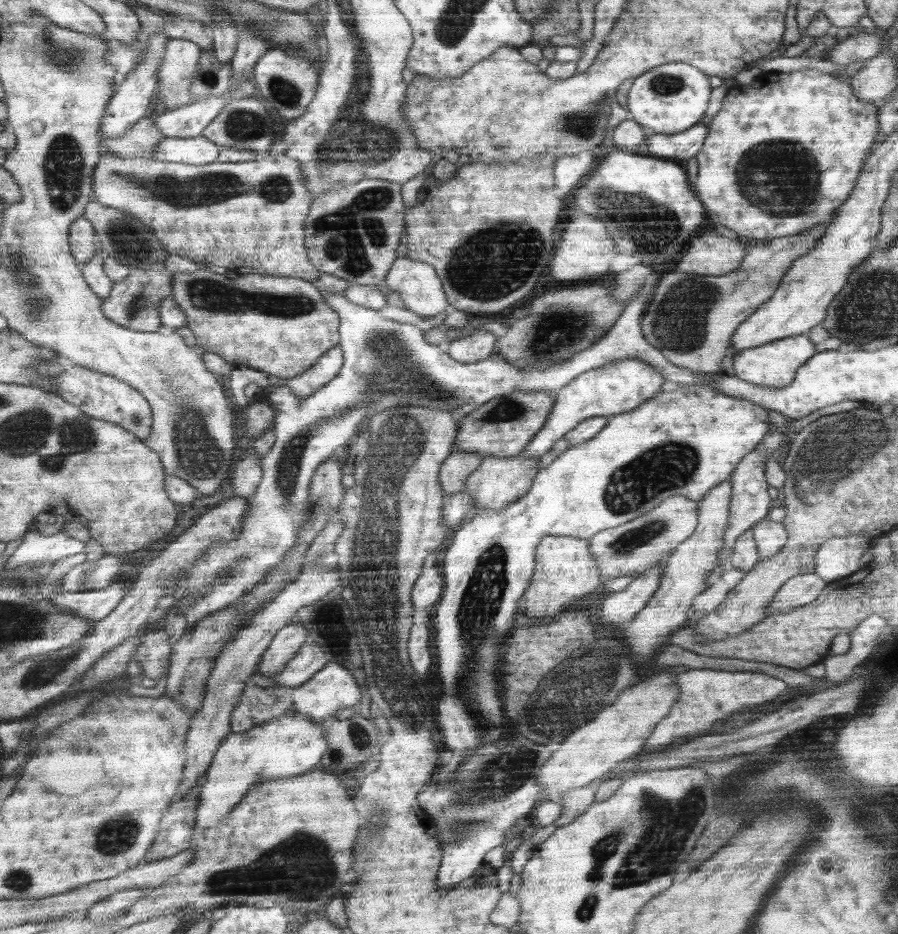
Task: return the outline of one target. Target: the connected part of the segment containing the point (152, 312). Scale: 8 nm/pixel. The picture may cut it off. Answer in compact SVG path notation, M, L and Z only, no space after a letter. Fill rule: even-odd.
M135 270L130 277L122 282L115 282L110 297L105 299L104 312L110 320L141 332L159 332L165 330L160 306L166 298L174 297L174 272L160 272L160 270Z

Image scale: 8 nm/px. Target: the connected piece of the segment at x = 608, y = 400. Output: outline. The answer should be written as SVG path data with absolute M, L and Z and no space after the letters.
M636 357L612 361L612 363L576 375L574 380L558 390L553 412L550 412L545 428L542 428L542 431L534 436L525 450L518 455L541 457L554 446L554 443L558 442L558 439L572 431L582 420L592 416L609 418L612 415L633 411L634 408L652 399L655 392L659 393L664 388L667 388L667 383L660 375L660 371L654 369L650 363Z

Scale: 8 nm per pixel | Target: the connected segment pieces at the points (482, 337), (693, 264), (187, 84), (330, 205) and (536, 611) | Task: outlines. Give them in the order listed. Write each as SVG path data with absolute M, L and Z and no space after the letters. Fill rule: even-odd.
M477 327L465 338L454 340L450 344L448 354L454 360L463 363L478 362L493 354L496 342L497 339L494 334Z
M717 231L700 234L691 241L686 252L676 262L677 272L695 275L723 276L737 271L746 257L746 242L730 240Z
M171 39L166 60L160 68L155 105L164 105L164 111L180 109L194 103L192 83L200 67L204 48L192 40Z
M364 179L350 185L334 185L313 200L306 220L306 251L315 268L322 274L346 280L349 284L370 286L384 283L396 248L404 232L404 204L400 198L400 184L390 180Z
M550 536L542 537L542 544L538 543L538 572L534 572L534 584L526 590L523 612L526 624L546 623L554 621L554 617L562 611L574 609L582 603L582 599L592 596L594 590L600 586L598 562L590 552L590 540L582 537Z

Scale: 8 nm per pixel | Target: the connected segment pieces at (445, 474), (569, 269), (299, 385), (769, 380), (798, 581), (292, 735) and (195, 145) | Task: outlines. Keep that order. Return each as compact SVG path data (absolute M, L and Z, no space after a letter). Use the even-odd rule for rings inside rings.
M454 450L441 466L440 479L444 496L464 489L466 479L481 466L484 460L485 455L482 453Z
M584 214L580 218L576 218L574 222L570 220L560 236L560 242L558 242L558 249L554 251L554 258L550 262L550 276L554 280L582 280L582 278L594 278L594 276L600 276L600 274L608 273L608 266L610 266L610 260L616 256L616 245L609 238L604 226L600 220L592 218L592 216Z
M334 347L326 351L314 367L302 372L302 375L288 379L286 384L298 398L306 398L314 394L318 388L322 388L322 385L328 384L332 378L336 378L344 366L344 358L341 347Z
M808 334L790 336L786 339L774 340L768 344L762 344L756 348L742 350L734 357L734 374L750 384L764 386L764 388L788 387L796 378L797 371L814 356L816 348L808 340Z
M815 572L793 576L781 587L776 599L770 604L768 616L786 613L793 608L815 601L826 585L827 582Z
M305 714L278 716L277 719L249 731L234 732L220 748L212 768L206 775L206 800L202 800L198 824L202 828L214 828L218 822L224 820L228 812L236 808L236 804L248 793L250 787L260 781L298 776L310 770L312 766L319 766L322 756L329 749L326 735L324 726L314 723Z
M206 135L196 138L166 137L156 147L156 159L164 162L205 165L218 161L221 145Z

